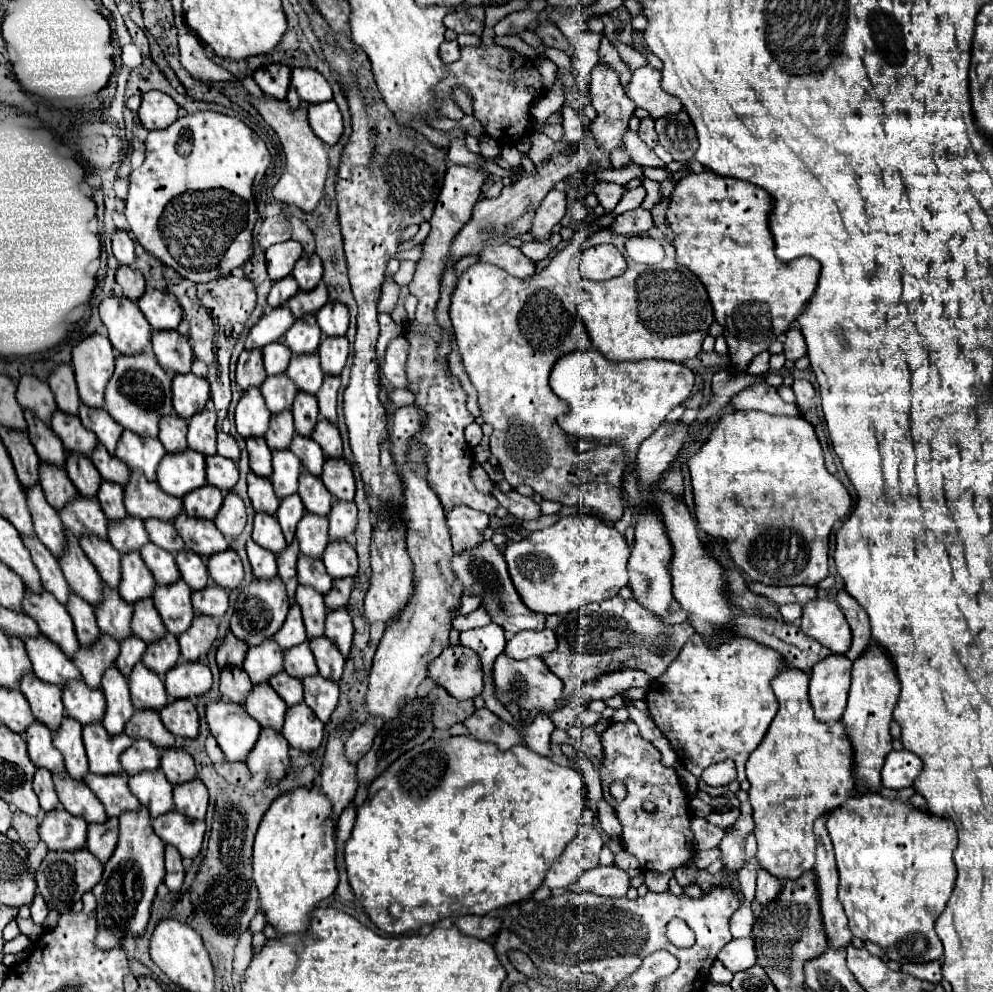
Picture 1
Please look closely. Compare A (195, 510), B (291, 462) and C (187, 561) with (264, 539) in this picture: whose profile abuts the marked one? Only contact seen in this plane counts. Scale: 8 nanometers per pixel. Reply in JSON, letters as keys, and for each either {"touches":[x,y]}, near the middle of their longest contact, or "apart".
{"A":"apart","B":"apart","C":"apart"}

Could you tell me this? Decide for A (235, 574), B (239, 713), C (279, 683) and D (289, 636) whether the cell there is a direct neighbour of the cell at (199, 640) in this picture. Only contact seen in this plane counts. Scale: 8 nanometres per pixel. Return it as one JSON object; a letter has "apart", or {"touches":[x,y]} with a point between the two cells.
{"A":"apart","B":"apart","C":"apart","D":"apart"}

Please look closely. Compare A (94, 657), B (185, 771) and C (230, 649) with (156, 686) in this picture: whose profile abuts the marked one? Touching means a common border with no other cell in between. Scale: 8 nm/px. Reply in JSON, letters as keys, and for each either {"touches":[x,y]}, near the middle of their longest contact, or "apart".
{"A":"apart","B":"apart","C":"apart"}

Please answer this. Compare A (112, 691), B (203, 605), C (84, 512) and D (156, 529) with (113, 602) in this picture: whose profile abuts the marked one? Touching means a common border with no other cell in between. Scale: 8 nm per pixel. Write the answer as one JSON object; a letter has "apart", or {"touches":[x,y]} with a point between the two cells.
{"A":"apart","B":"apart","C":"apart","D":"apart"}

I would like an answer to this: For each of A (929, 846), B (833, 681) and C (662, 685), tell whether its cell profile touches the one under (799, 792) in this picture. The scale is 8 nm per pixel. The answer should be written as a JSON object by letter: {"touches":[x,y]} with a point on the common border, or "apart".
{"A":{"touches":[841,804]},"B":{"touches":[812,706]},"C":{"touches":[770,721]}}

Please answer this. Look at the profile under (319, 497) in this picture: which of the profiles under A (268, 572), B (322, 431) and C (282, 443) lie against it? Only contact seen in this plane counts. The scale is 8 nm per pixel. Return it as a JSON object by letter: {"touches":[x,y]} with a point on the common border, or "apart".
{"A":"apart","B":"apart","C":"apart"}

